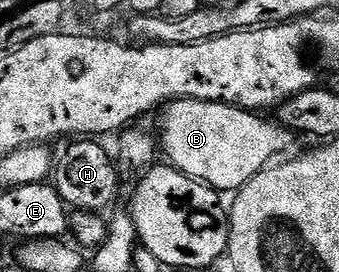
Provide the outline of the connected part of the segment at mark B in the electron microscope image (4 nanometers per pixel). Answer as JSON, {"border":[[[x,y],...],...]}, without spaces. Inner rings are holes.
{"border":[[[180,98],[177,102],[169,103],[165,107],[166,119],[162,122],[162,138],[160,134],[160,146],[164,151],[165,161],[181,174],[187,174],[202,182],[205,186],[212,187],[219,192],[237,192],[241,190],[252,176],[267,169],[290,146],[291,131],[281,124],[273,121],[265,122],[265,117],[257,113],[241,110],[238,106],[229,106],[223,102],[201,102],[191,98]]]}

